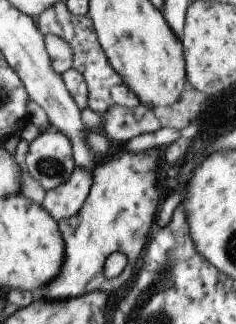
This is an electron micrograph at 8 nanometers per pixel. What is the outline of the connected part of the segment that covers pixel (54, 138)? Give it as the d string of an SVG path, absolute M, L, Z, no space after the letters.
M58 130L39 134L27 153L27 172L47 192L60 187L74 173L69 139Z

